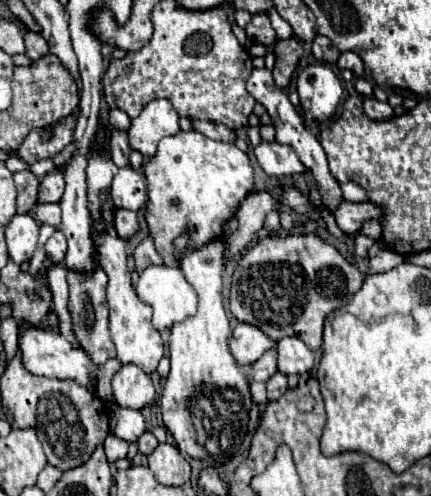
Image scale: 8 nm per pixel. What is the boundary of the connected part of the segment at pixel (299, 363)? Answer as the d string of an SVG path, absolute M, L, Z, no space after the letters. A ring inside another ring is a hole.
M285 337L277 343L277 365L285 375L301 375L313 367L313 351L299 337Z

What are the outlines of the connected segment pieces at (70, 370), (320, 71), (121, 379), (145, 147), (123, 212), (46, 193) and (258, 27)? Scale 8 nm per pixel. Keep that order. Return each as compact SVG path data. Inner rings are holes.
M25 329L19 335L19 345L21 361L25 369L33 375L43 375L43 377L57 377L57 379L73 379L81 385L89 385L91 391L95 391L95 385L91 381L91 373L97 371L97 365L89 359L89 355L83 349L73 349L71 343L59 333L59 331L43 331L43 329Z
M315 63L299 73L297 93L301 101L309 101L309 115L317 121L325 121L335 113L343 95L343 87L327 65Z
M123 365L113 377L113 397L121 407L143 409L153 403L155 387L143 369L137 365Z
M155 99L143 107L141 115L131 119L129 145L143 157L153 157L157 153L157 143L179 131L179 115L167 99Z
M117 209L113 225L115 225L117 235L119 235L121 239L127 239L127 237L131 237L131 235L139 229L139 223L137 223L137 213L127 211L127 209Z
M67 163L47 173L39 185L39 203L59 203L61 193L65 191L65 169Z
M263 13L261 15L253 15L253 19L251 19L251 23L247 25L245 31L247 31L247 35L249 35L251 41L261 43L265 47L269 47L271 43L275 43L275 39L277 39L277 35L275 35L275 31L271 27L269 17L263 15Z

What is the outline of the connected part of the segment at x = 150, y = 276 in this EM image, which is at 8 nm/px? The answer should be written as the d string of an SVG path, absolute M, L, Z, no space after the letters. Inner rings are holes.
M151 265L147 267L137 283L137 295L141 301L153 307L153 327L157 331L171 329L175 323L185 321L193 313L197 313L197 291L185 281L185 275L179 267L165 267L165 265Z

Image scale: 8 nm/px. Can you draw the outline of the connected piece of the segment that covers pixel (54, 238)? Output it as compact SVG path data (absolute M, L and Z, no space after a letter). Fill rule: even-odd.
M57 229L45 243L45 251L49 257L53 257L53 261L63 261L65 259L65 251L67 251L67 241L65 241L65 235Z

